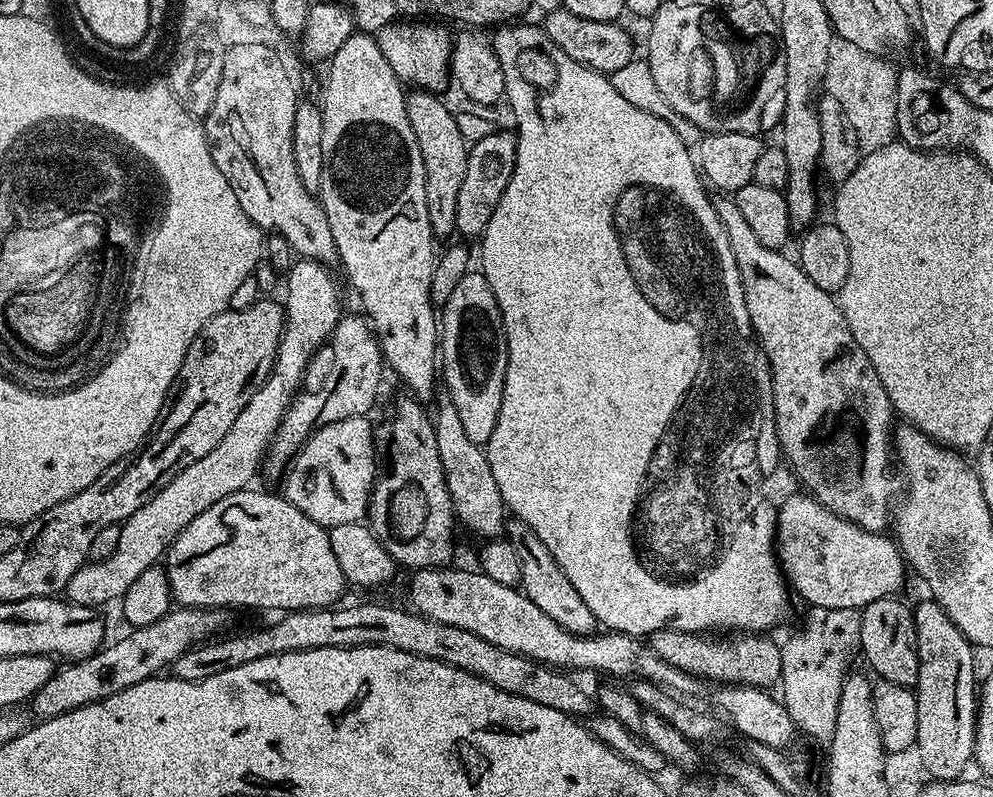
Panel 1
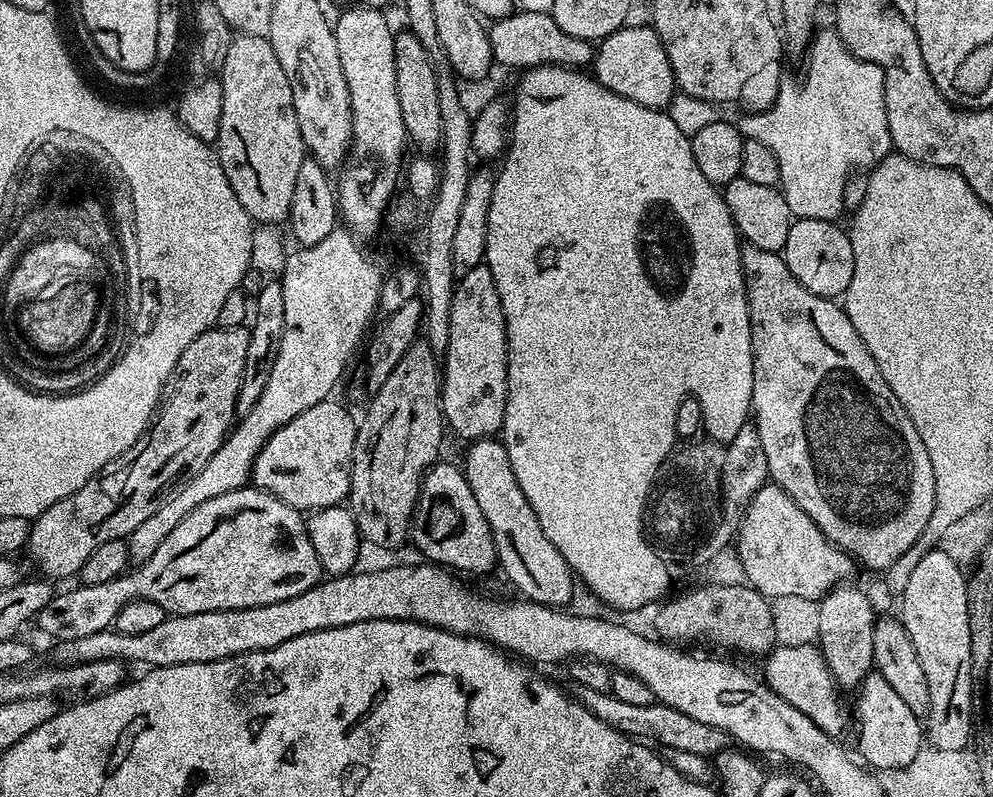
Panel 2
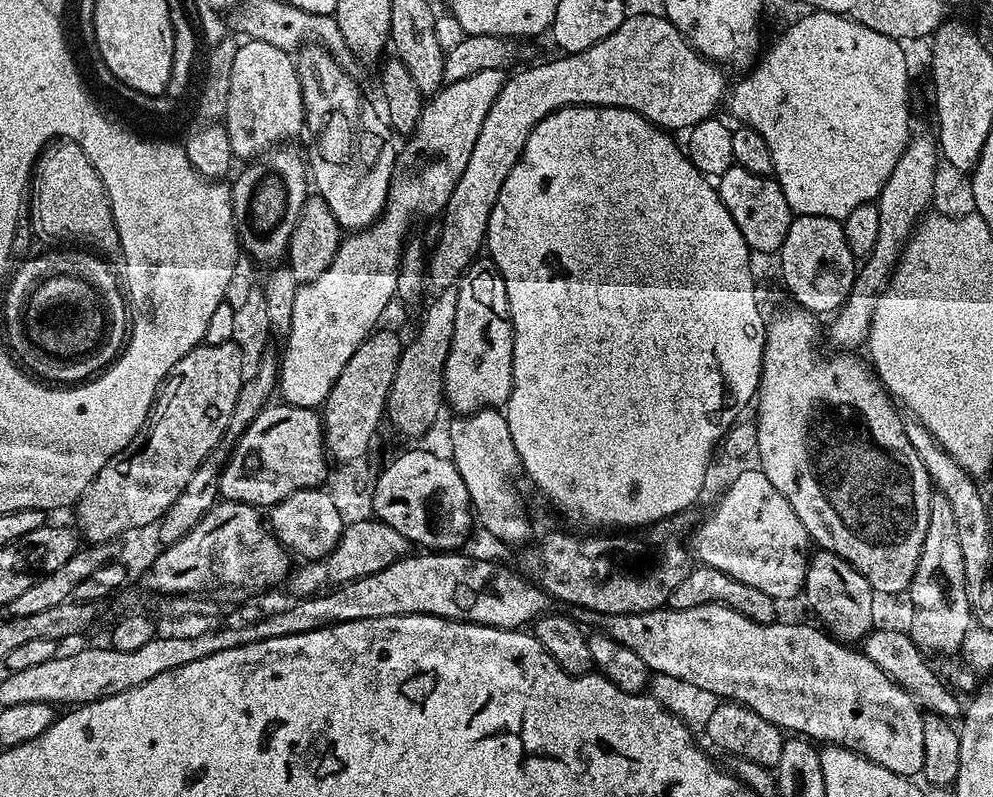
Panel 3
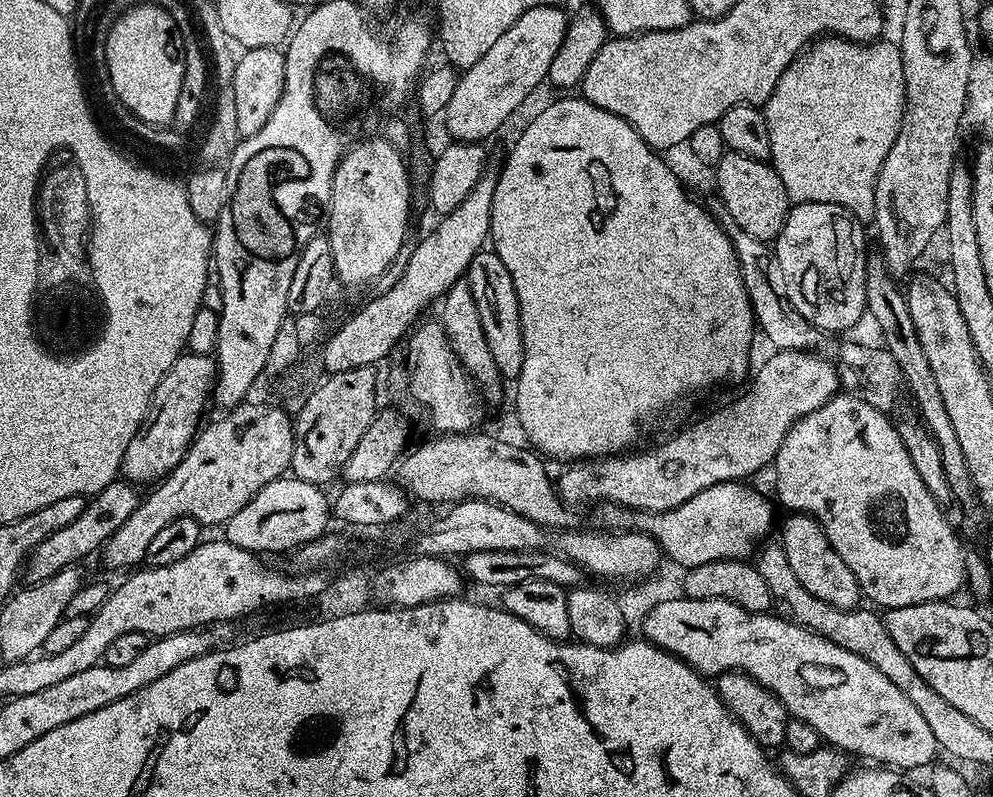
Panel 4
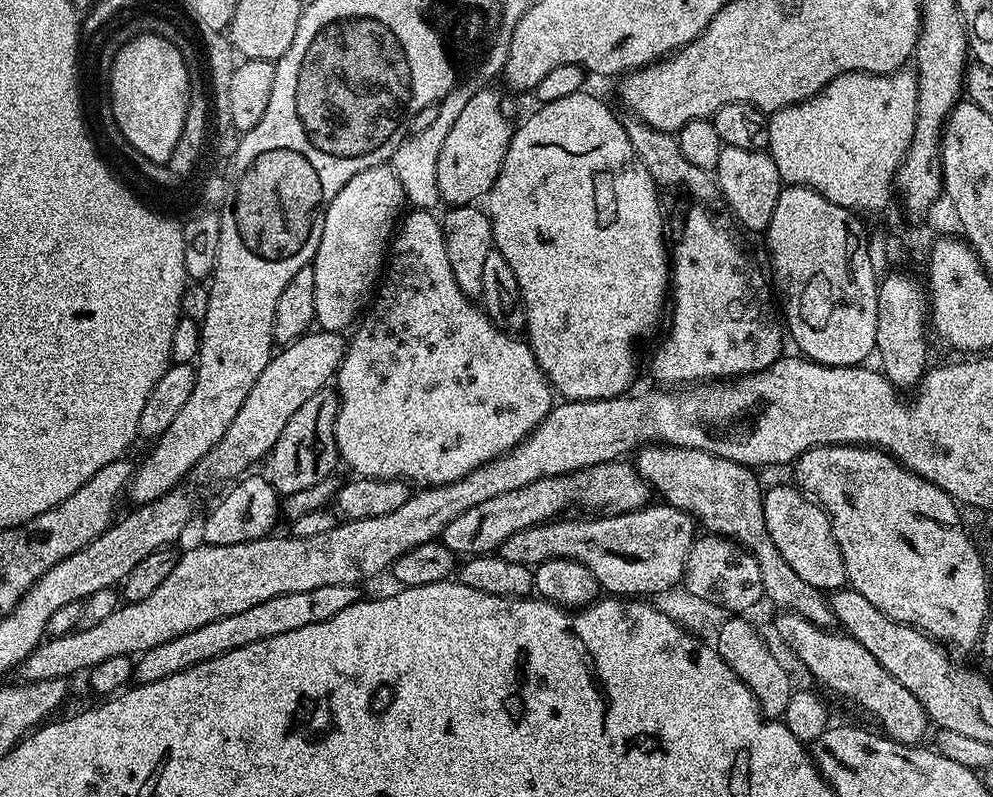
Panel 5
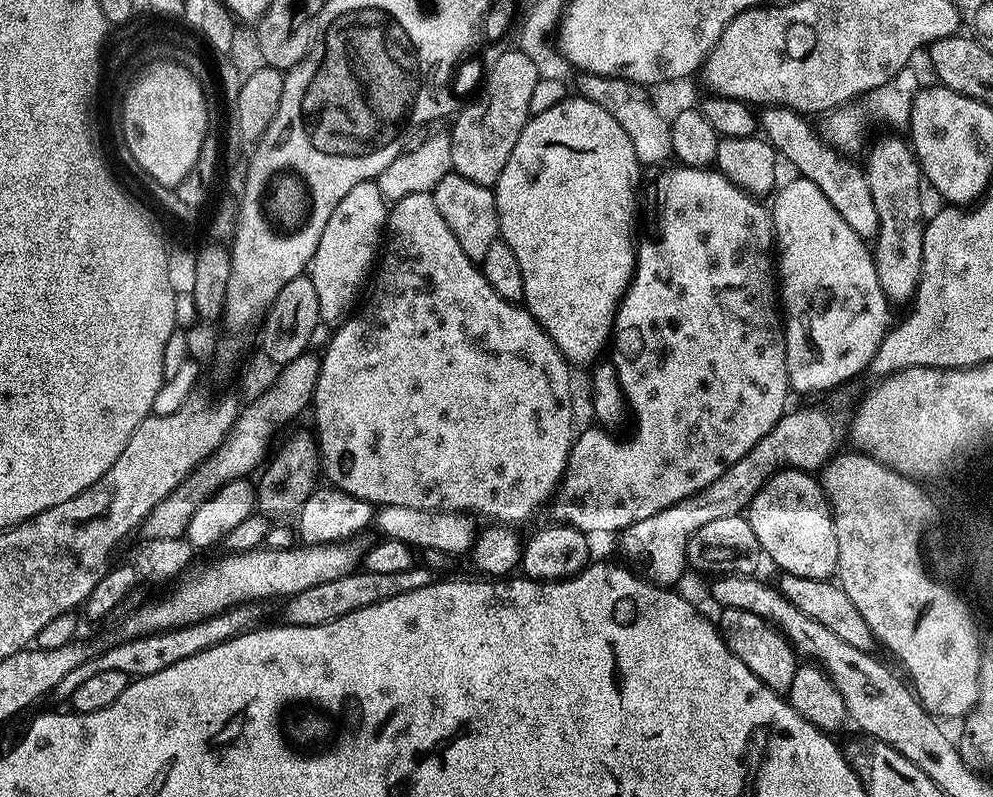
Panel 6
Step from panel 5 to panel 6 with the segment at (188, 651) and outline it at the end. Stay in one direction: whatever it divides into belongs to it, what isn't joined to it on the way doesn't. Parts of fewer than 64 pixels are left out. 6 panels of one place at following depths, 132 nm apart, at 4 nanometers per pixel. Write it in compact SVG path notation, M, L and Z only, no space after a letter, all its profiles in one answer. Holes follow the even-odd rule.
M423 566L402 570L399 574L370 574L357 570L342 578L334 578L334 582L322 582L318 586L310 586L310 590L302 590L302 594L287 601L288 609L285 610L283 619L298 626L322 626L326 622L346 618L346 614L354 614L354 610L366 610L366 606L378 606L378 602L398 598L398 594L422 590L427 584L433 583L433 580L432 569Z

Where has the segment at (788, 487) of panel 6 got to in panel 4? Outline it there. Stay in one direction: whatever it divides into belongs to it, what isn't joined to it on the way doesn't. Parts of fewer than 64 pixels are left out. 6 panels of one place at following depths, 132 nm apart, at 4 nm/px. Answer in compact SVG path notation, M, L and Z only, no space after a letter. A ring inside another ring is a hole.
M792 514L789 517L784 524L782 547L786 558L789 559L790 569L794 570L794 577L806 590L830 606L855 609L862 600L860 587L854 574L850 574L850 566L846 566L846 562L838 558L834 546L830 546L820 521L803 514Z

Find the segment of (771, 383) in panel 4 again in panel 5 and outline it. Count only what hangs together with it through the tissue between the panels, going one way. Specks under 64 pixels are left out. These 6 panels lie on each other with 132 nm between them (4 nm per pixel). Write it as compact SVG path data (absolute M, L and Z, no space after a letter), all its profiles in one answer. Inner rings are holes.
M609 460L607 464L595 464L568 476L547 476L544 480L535 480L518 490L506 490L506 494L498 494L498 498L486 498L486 502L470 506L466 514L458 514L454 522L446 525L442 543L457 554L492 554L502 542L506 542L506 538L510 538L510 534L549 523L567 513L564 511L575 504L593 508L596 514L636 512L649 503L650 485L631 463L624 463L628 462Z

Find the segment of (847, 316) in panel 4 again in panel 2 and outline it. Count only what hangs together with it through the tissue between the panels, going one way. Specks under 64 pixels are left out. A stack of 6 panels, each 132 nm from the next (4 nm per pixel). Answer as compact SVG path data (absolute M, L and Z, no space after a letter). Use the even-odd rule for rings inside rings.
M793 219L786 238L782 255L790 274L794 274L794 278L798 278L806 290L819 296L843 297L854 274L854 250L847 231L843 227L840 229L840 226L830 220Z

